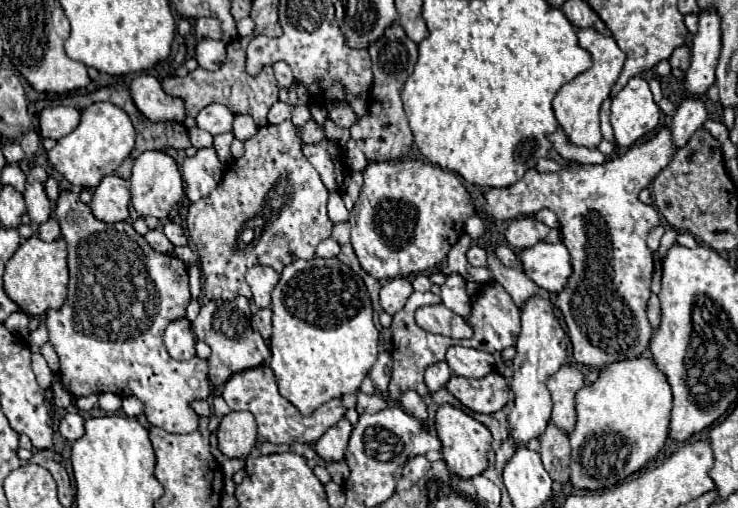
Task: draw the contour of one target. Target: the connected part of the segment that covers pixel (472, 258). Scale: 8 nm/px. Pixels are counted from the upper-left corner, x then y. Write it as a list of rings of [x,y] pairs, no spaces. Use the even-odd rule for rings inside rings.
[[[471,245],[469,251],[467,251],[467,261],[473,267],[485,267],[487,265],[487,253],[485,253],[485,249],[479,247],[479,245]]]

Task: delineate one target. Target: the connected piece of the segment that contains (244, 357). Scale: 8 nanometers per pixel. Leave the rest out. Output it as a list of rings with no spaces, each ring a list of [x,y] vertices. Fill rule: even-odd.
[[[237,297],[233,301],[209,301],[207,305],[201,307],[199,317],[193,321],[193,329],[197,339],[205,341],[211,347],[211,357],[207,359],[209,363],[209,379],[215,387],[223,385],[231,375],[259,367],[263,365],[271,353],[269,347],[265,345],[263,337],[259,331],[251,327],[251,309],[249,309],[249,299]]]

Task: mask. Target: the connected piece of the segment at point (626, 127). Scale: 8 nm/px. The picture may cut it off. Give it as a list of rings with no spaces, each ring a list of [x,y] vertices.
[[[631,77],[613,97],[611,127],[619,147],[631,147],[637,139],[653,131],[659,123],[659,107],[653,103],[649,85],[643,77]]]

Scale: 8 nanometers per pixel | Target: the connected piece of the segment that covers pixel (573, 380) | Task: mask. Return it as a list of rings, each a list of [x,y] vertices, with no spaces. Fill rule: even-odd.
[[[563,365],[547,379],[547,389],[553,397],[551,421],[565,433],[575,427],[575,393],[585,387],[583,373],[575,365]]]

